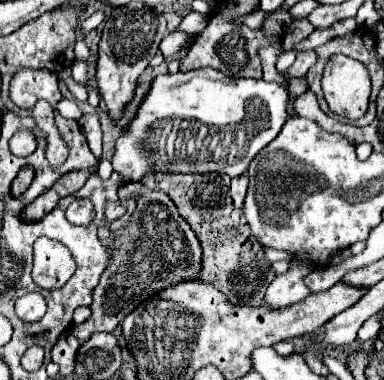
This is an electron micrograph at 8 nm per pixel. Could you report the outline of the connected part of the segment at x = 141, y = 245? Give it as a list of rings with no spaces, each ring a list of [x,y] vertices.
[[[126,182],[118,188],[120,198],[134,198],[136,210],[120,230],[100,230],[100,242],[110,248],[108,268],[100,276],[100,284],[94,288],[92,314],[86,322],[72,326],[72,334],[78,340],[88,340],[96,332],[112,332],[122,320],[136,310],[144,300],[154,296],[180,280],[200,280],[202,248],[196,232],[178,214],[176,204],[164,192],[148,190],[140,182]]]

